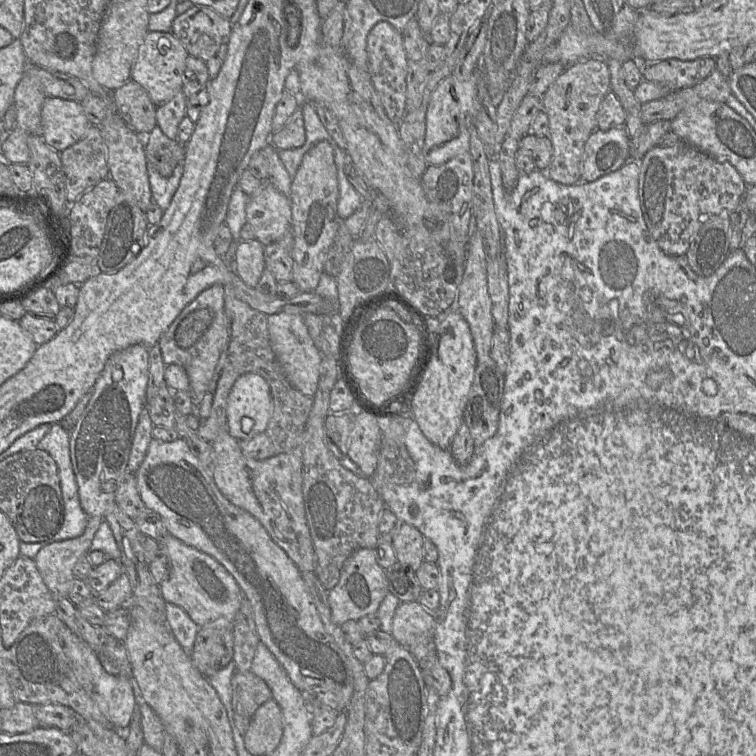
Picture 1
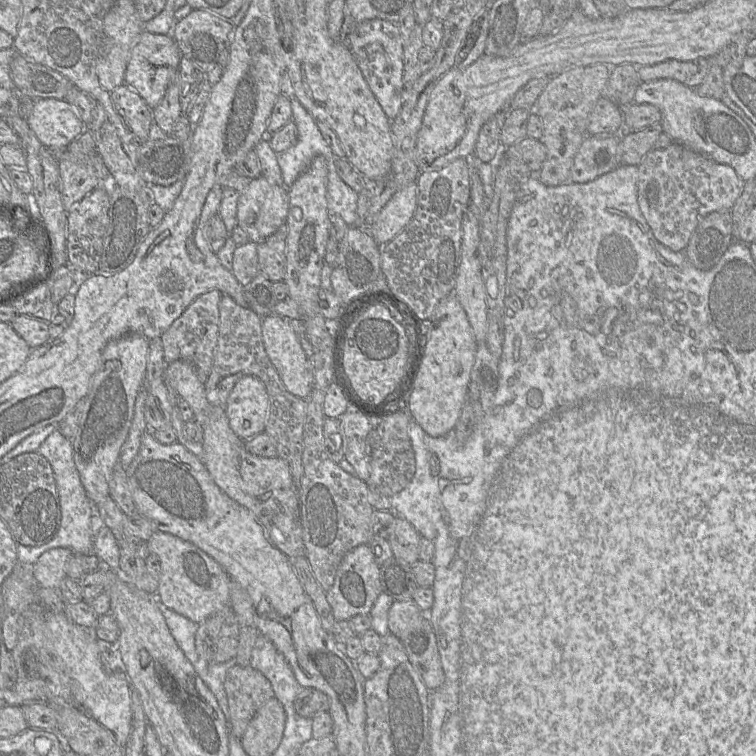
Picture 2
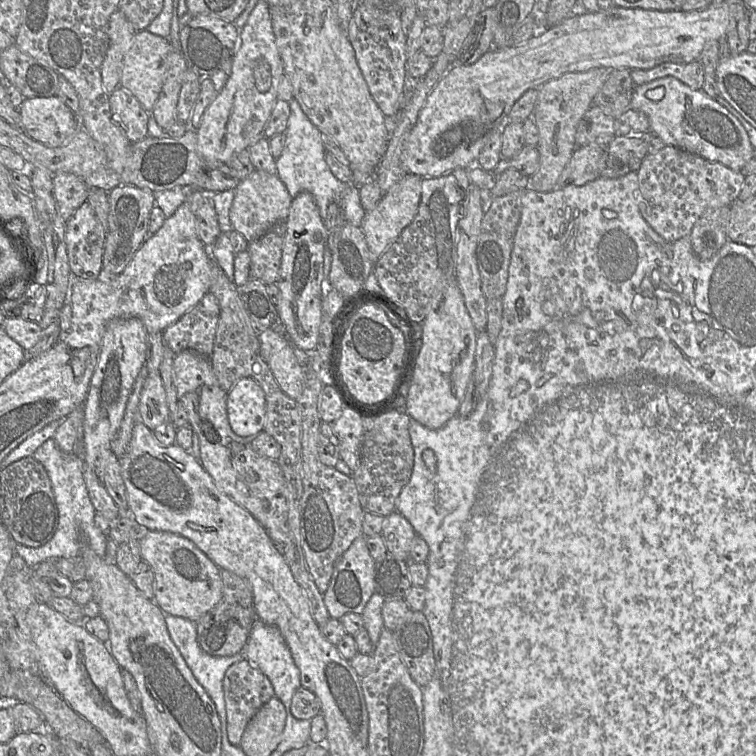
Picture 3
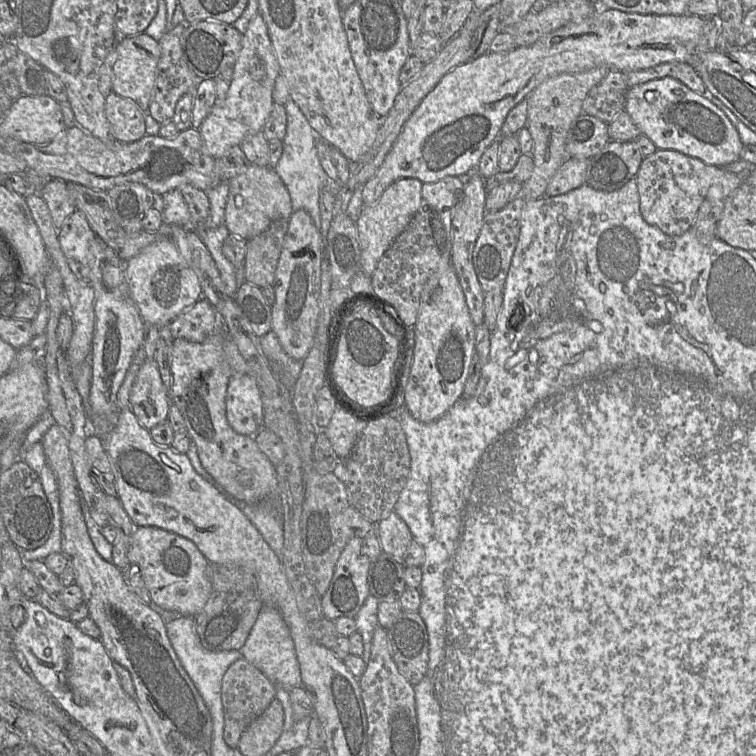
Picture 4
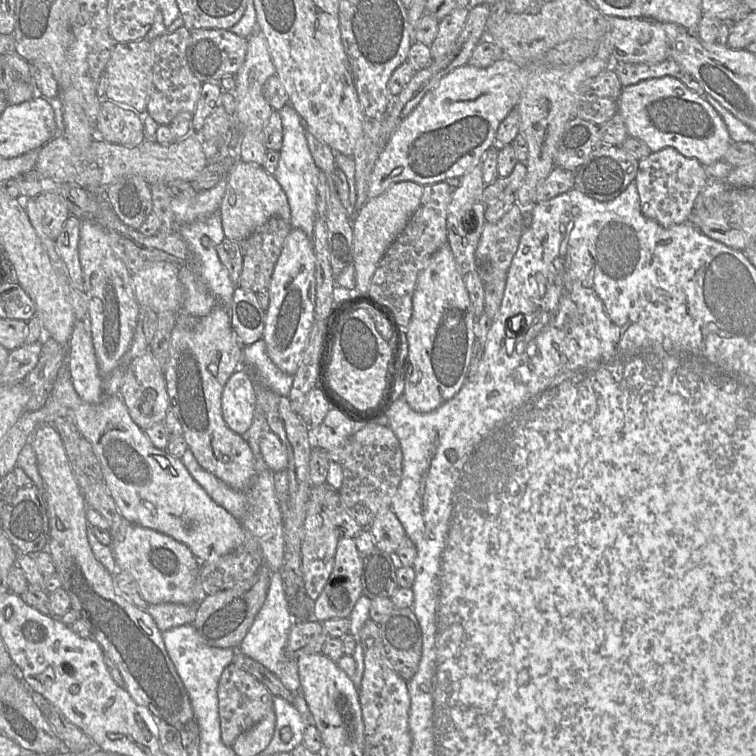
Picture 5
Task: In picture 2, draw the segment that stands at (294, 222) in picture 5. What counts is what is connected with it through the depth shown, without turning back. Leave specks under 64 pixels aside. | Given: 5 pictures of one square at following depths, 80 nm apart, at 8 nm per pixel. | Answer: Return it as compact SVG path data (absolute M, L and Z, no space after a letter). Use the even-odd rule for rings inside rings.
M297 99L289 100L292 121L297 127L297 142L294 146L276 154L286 188L308 169L316 156L324 156L326 162L333 161L333 153L326 144L316 120Z

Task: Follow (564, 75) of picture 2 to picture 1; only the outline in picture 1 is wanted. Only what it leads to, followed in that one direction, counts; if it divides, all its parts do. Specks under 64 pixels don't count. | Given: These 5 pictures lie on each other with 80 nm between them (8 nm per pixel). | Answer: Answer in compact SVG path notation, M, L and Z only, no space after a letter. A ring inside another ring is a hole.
M588 59L567 65L565 70L549 86L542 96L542 109L546 112L549 120L549 139L553 147L553 156L550 166L545 172L553 181L573 185L582 181L581 159L584 145L589 136L597 128L596 115L605 95L611 90L611 75L608 64L603 59Z

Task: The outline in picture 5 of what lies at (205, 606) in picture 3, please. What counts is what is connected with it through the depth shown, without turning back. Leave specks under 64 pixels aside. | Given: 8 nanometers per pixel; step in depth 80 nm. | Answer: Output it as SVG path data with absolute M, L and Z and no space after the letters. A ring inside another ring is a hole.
M129 525L124 539L112 548L117 570L129 572L148 604L199 604L206 595L199 579L200 561L174 538L139 525Z

